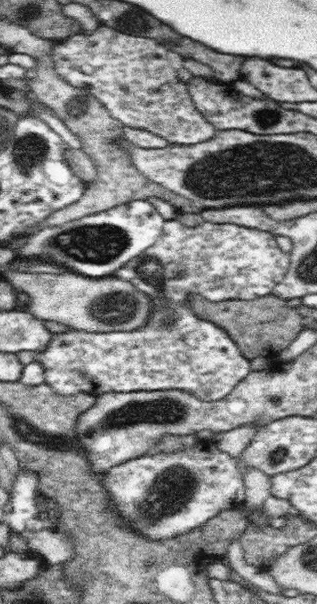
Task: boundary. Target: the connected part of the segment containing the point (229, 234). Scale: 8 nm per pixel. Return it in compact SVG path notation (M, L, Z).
M166 221L164 233L152 249L142 253L136 261L128 261L114 275L136 285L138 291L152 295L154 311L148 323L136 331L108 331L108 333L60 333L50 343L48 349L36 353L36 361L44 365L46 383L60 395L72 397L76 393L90 393L98 397L100 393L140 393L140 391L186 391L200 401L220 401L234 391L234 387L246 379L252 371L250 359L246 359L238 343L216 323L204 321L192 313L188 307L190 295L202 295L212 303L222 301L254 301L268 297L276 285L280 285L290 269L290 253L284 253L270 231L250 229L242 225L228 223L202 223L188 227L182 221Z

